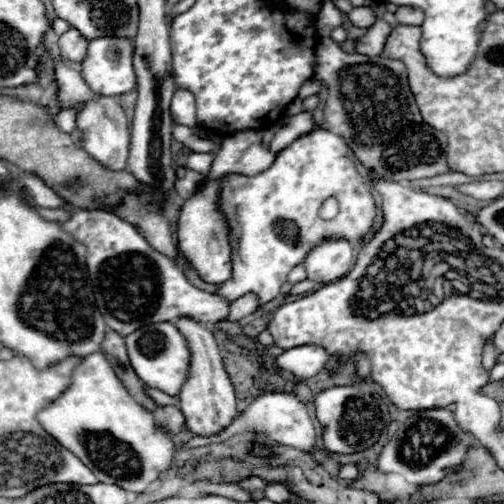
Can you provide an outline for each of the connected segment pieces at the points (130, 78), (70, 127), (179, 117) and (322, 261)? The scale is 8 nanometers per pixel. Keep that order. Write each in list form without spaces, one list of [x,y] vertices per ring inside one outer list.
[[[110,36],[110,38],[90,40],[88,56],[82,62],[82,78],[86,80],[86,84],[90,84],[90,88],[94,88],[94,92],[104,96],[118,96],[118,94],[132,92],[136,88],[136,76],[132,68],[132,50],[134,50],[134,44],[130,38]]]
[[[60,110],[56,114],[56,124],[58,128],[62,128],[64,132],[74,132],[76,130],[76,122],[74,122],[74,110]]]
[[[176,90],[174,98],[172,98],[172,104],[170,104],[170,114],[174,116],[174,124],[196,128],[194,96],[186,90]]]
[[[326,240],[312,248],[304,260],[308,280],[334,282],[348,274],[354,264],[354,246],[348,240]]]

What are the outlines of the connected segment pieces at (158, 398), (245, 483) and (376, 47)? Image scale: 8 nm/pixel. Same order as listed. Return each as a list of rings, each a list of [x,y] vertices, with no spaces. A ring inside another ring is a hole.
[[[144,386],[144,392],[158,404],[158,406],[170,406],[170,404],[174,404],[176,402],[176,398],[172,398],[172,396],[166,396],[164,392],[160,392],[160,390],[154,390],[154,388],[148,388],[148,386]]]
[[[252,476],[252,478],[242,480],[242,482],[238,482],[238,484],[240,484],[244,490],[248,490],[248,492],[252,494],[252,498],[254,498],[254,500],[262,498],[264,488],[268,486],[268,482],[266,482],[266,480],[262,480],[262,478],[258,478],[258,476]]]
[[[376,20],[374,26],[368,28],[368,32],[356,42],[356,50],[366,56],[378,56],[386,44],[386,38],[390,36],[392,26],[384,20]]]

